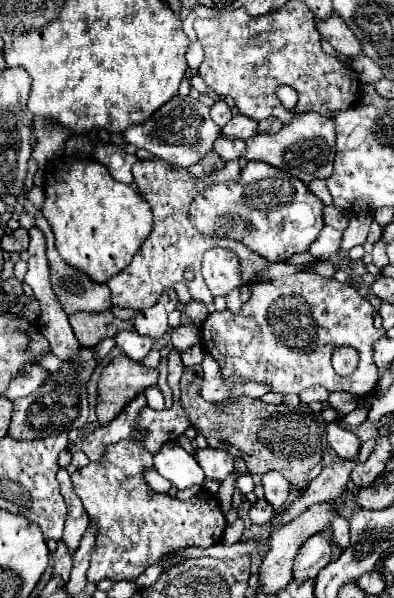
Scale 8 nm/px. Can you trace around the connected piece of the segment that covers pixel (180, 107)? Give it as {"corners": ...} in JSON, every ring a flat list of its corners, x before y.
{"corners":[[172,97,166,105,162,105,146,123,132,125,126,129,124,139,140,149,146,149,154,157,178,167,190,169,194,163,204,159,214,141,220,137,220,127,212,121,210,109,192,97]]}

